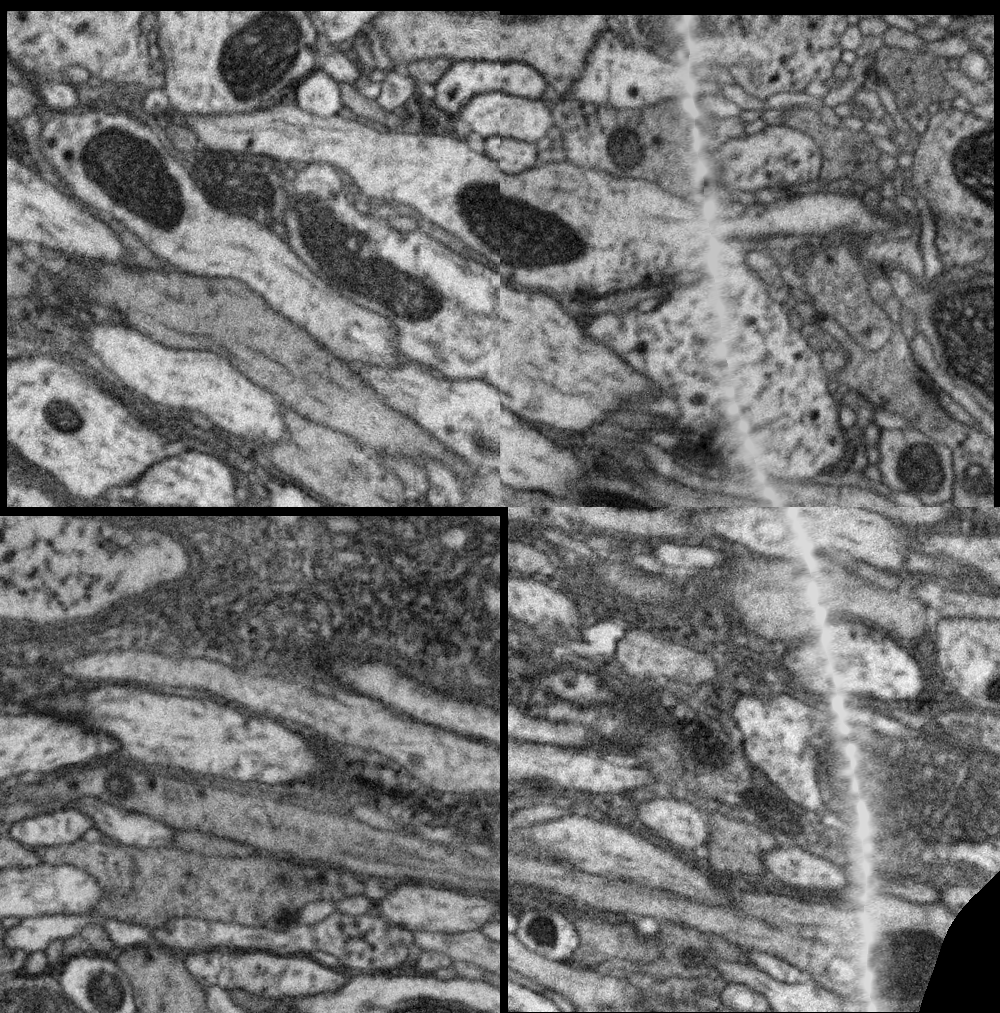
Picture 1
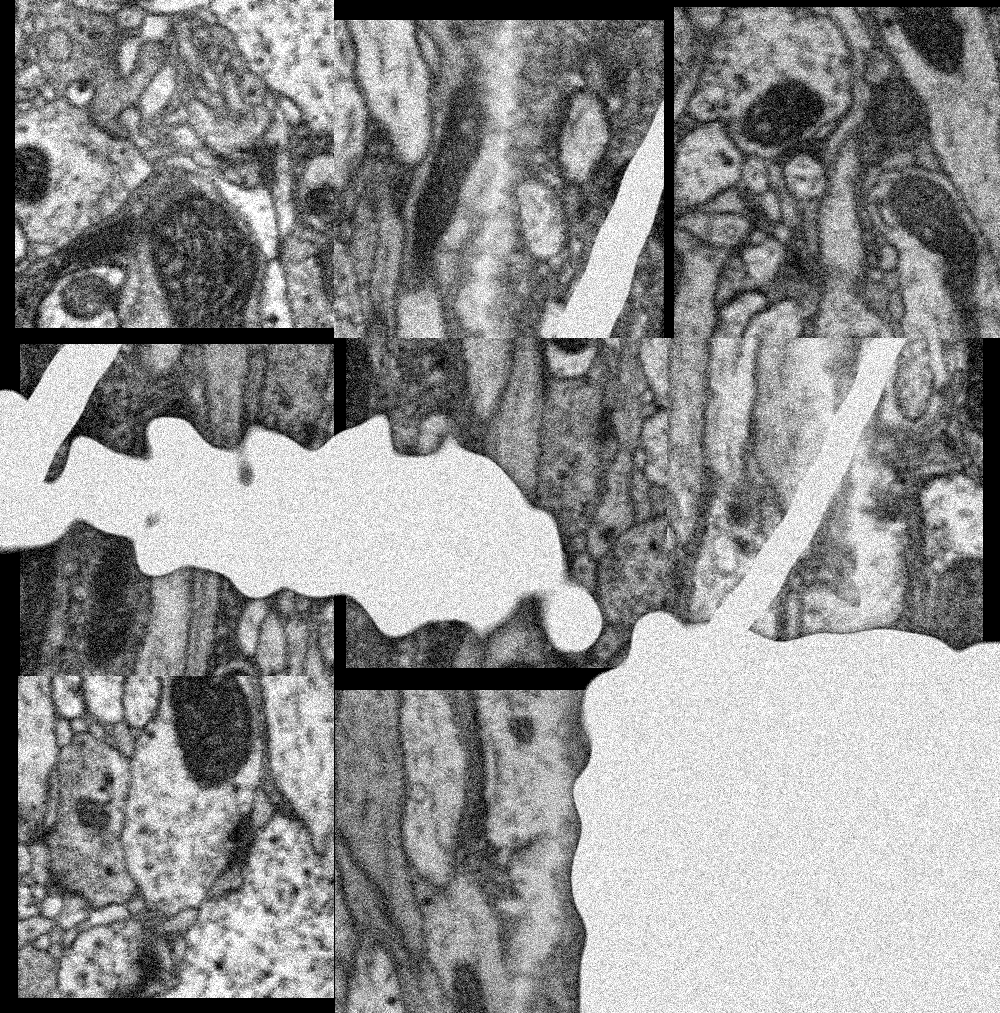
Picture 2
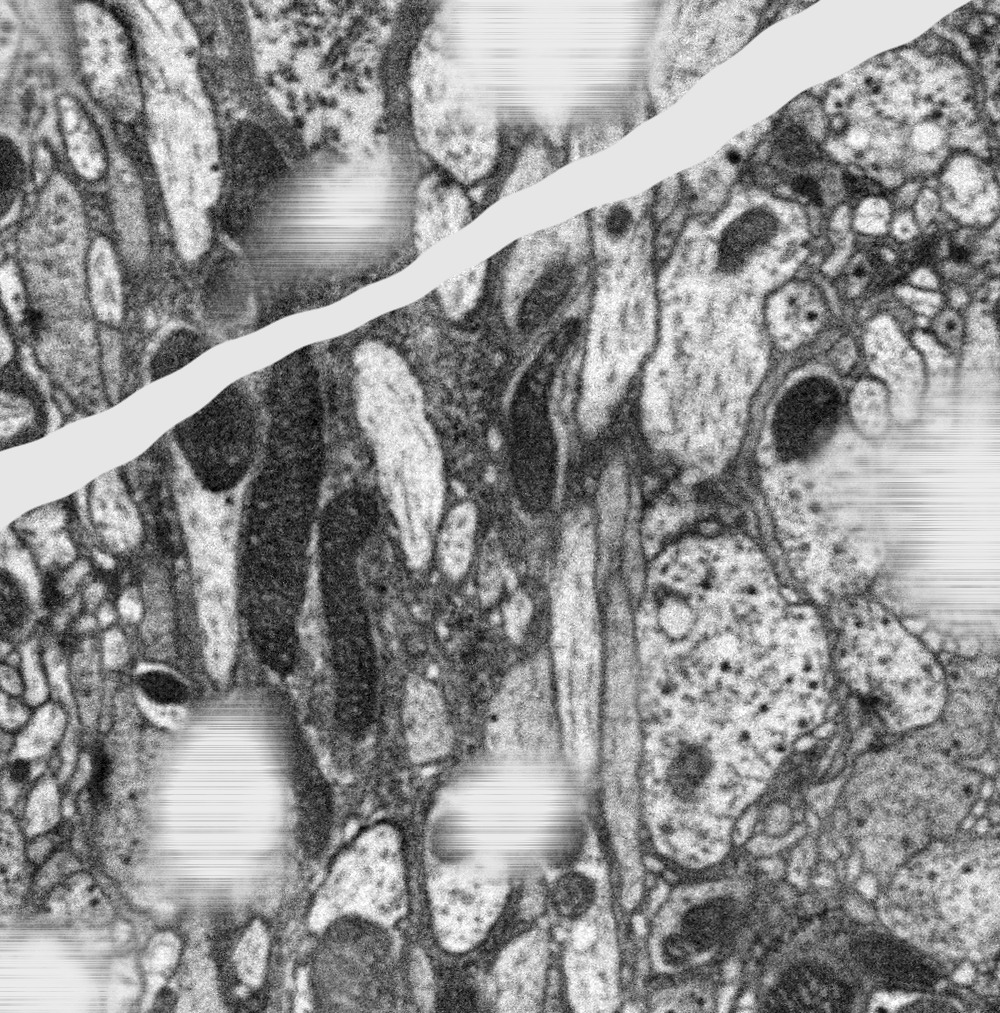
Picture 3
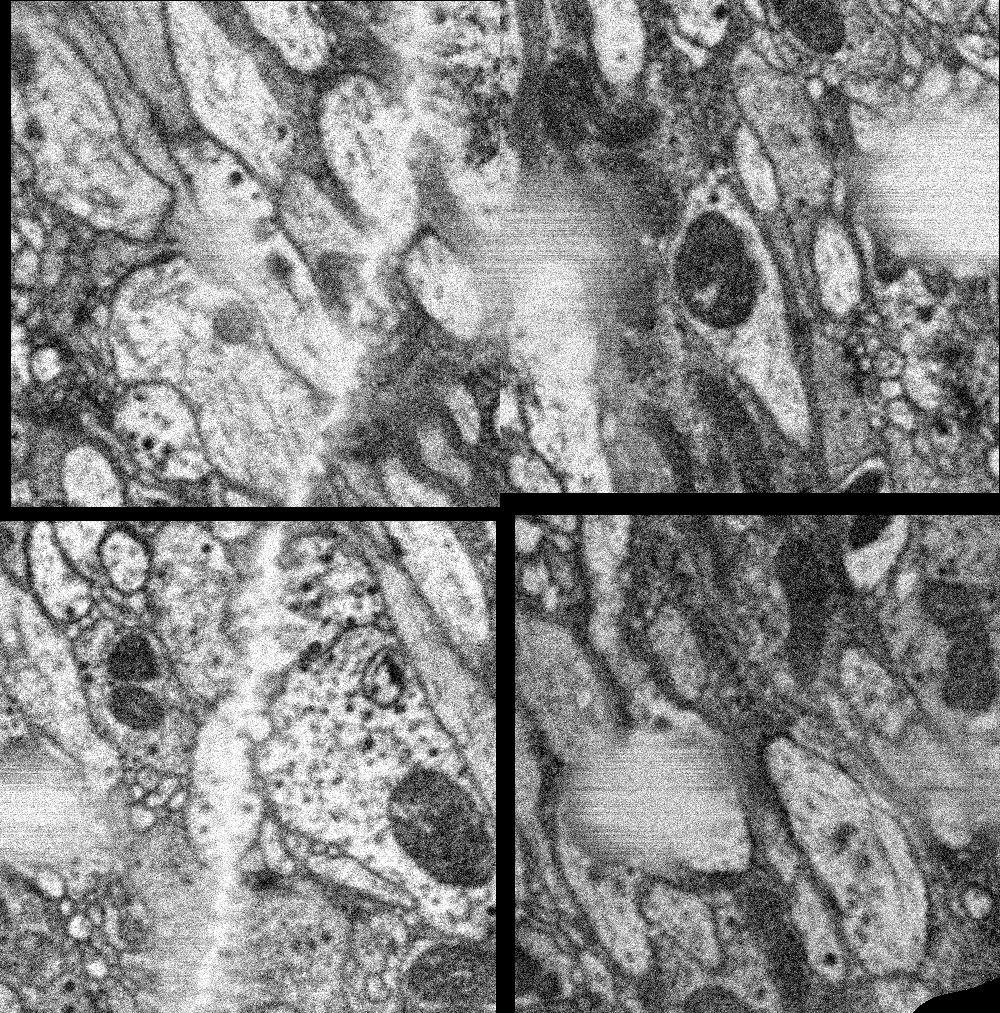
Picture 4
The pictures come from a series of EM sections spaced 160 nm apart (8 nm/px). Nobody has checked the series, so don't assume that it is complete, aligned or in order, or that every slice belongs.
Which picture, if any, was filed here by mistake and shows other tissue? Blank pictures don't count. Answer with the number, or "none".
none

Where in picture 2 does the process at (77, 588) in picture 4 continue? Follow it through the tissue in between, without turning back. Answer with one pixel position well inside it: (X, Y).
(66, 695)

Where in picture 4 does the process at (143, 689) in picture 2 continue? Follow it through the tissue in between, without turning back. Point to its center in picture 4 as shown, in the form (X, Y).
(126, 561)

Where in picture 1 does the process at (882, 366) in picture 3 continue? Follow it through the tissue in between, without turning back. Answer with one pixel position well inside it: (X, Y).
(505, 114)

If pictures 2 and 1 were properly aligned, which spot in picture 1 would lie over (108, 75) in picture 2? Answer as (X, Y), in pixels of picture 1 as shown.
(868, 205)

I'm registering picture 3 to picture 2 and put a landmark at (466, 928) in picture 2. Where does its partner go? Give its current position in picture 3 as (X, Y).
(528, 275)

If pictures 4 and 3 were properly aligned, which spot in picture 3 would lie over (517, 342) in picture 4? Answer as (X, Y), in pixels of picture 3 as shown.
(417, 385)

